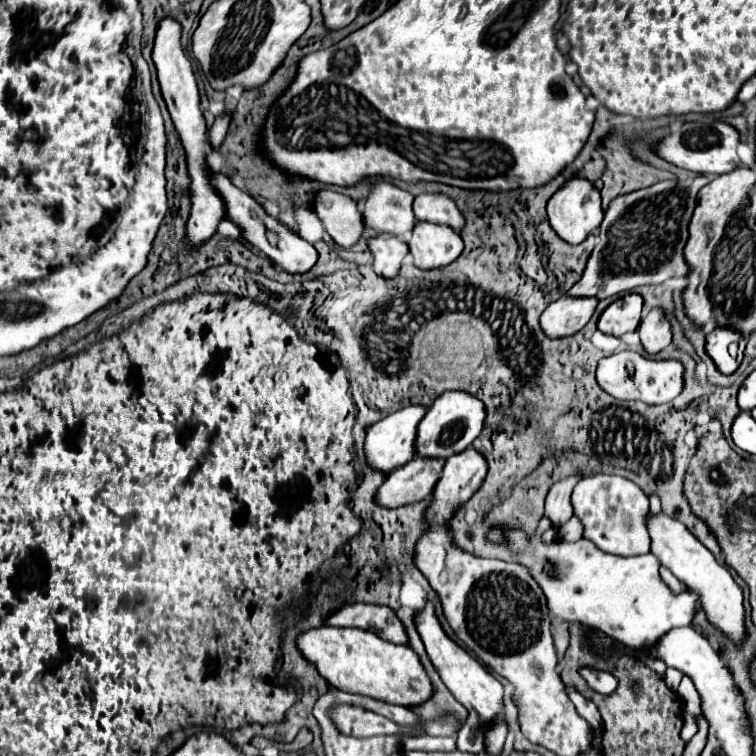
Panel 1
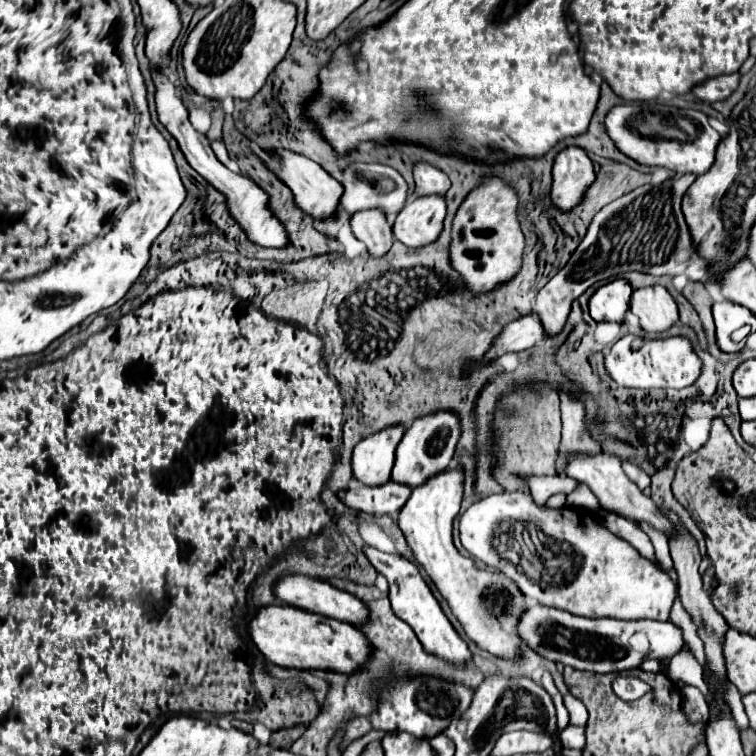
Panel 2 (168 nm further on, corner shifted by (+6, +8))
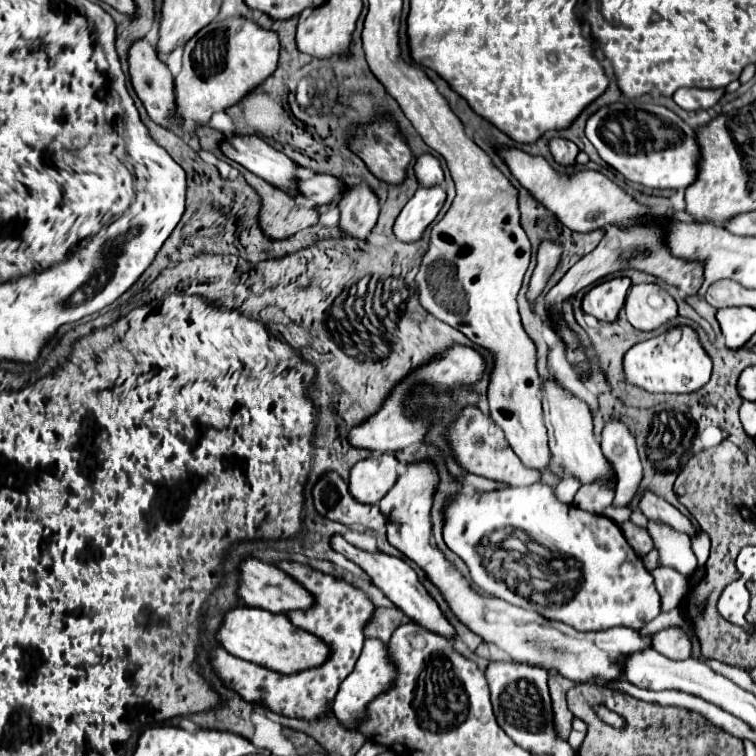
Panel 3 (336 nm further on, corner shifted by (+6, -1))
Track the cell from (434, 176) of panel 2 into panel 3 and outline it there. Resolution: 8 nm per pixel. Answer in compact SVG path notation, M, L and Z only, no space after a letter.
M423 153L415 161L415 175L421 185L441 185L443 183L443 169L437 157L431 153Z

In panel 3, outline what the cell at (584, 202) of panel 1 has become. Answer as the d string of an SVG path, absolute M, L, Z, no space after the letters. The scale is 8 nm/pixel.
M555 137L555 139L549 141L549 151L559 165L575 163L575 157L579 153L579 149L573 141L567 141L567 139L561 139L561 137Z

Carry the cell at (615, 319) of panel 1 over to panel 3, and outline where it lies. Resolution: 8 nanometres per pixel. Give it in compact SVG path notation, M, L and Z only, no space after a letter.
M615 277L595 285L583 297L583 311L595 315L599 321L615 321L625 303L629 287L629 277Z

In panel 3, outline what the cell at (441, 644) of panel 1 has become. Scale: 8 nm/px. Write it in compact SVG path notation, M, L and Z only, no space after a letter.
M333 535L331 537L331 547L337 553L345 555L349 561L357 563L369 575L369 579L373 581L373 585L377 585L395 603L395 607L399 607L417 625L421 625L421 627L425 627L425 629L429 629L429 631L433 631L437 635L443 635L447 639L453 639L455 637L453 625L445 619L445 615L441 613L441 609L437 607L437 603L429 597L429 593L425 591L425 587L419 583L417 573L411 569L411 565L407 561L403 561L401 557L393 557L393 555L387 555L387 553L381 553L381 551L369 553L369 551L357 549L349 541L345 541L341 535Z

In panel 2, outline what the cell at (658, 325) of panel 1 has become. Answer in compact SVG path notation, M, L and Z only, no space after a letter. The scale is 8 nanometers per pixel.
M663 286L639 288L631 296L631 312L641 320L645 332L657 334L679 322L677 304Z

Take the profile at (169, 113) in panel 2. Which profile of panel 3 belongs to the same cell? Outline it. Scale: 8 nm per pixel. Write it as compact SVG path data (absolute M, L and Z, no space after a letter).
M137 39L131 43L129 51L127 51L127 61L129 61L129 79L131 85L137 93L137 97L141 99L143 107L147 109L149 117L167 127L169 131L177 133L183 137L183 125L181 121L175 117L175 93L173 93L173 75L169 73L169 69L165 67L165 63L161 59L157 59L157 53L153 51L153 47L145 41L145 39Z

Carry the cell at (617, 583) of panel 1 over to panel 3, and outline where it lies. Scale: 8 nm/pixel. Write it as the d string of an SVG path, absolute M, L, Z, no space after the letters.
M533 483L529 487L501 487L495 491L485 491L479 497L467 497L463 491L457 491L453 495L445 497L445 505L443 505L443 539L447 543L447 547L451 551L455 551L465 565L471 571L471 579L489 595L499 597L511 605L519 605L523 609L531 609L537 611L539 615L543 615L545 619L553 619L553 621L561 621L571 625L577 631L605 631L611 627L631 627L631 629L641 629L643 625L647 625L651 619L655 619L659 615L659 593L655 589L655 581L653 575L643 567L641 557L631 549L631 545L625 541L621 529L607 517L603 515L595 515L589 511L579 509L577 505L567 505L561 503L555 497L555 487L549 487L547 483Z

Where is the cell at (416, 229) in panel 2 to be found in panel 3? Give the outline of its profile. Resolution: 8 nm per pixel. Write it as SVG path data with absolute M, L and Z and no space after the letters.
M419 187L417 193L409 199L409 203L403 207L401 215L395 223L395 235L399 239L413 241L421 239L423 231L435 221L441 207L445 203L445 189L443 187Z

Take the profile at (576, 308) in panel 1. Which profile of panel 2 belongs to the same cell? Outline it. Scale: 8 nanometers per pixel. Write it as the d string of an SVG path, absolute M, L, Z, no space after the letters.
M529 312L521 318L517 318L515 322L511 322L503 334L499 334L493 350L489 350L489 354L485 356L487 360L495 360L507 352L521 352L527 350L531 346L535 346L537 342L541 342L543 338L547 338L545 328L541 328L539 324L539 316L535 312Z

